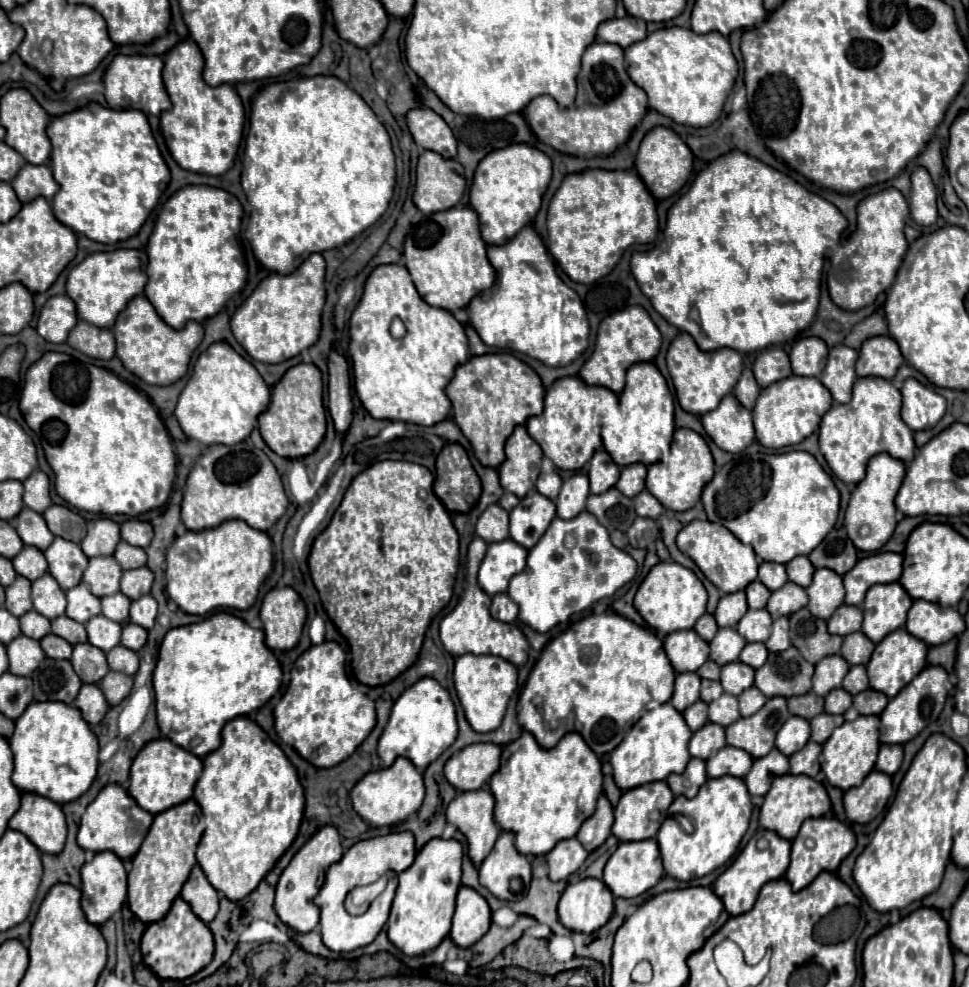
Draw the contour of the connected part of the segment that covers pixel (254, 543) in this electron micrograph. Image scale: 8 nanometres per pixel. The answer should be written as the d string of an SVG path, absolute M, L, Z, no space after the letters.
M225 520L215 528L205 528L205 530L187 530L185 534L177 536L175 542L167 550L167 596L187 614L207 614L213 608L237 608L237 610L247 610L255 604L259 586L267 578L273 566L273 544L267 532L253 530L247 526L243 520Z

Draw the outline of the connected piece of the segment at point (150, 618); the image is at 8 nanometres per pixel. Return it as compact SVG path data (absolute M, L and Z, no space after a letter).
M145 594L137 598L137 602L131 602L131 622L143 626L143 628L153 628L157 618L157 600L151 594Z

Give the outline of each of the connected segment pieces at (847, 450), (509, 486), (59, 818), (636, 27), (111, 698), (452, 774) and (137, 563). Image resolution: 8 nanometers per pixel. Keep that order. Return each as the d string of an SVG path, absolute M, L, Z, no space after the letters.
M857 378L853 386L853 400L849 404L833 404L819 426L819 446L829 468L845 484L857 484L865 476L867 460L875 454L887 452L903 462L915 456L913 430L905 426L899 416L901 392L885 378Z
M517 426L517 430L505 442L505 454L505 462L497 468L501 486L507 492L513 492L517 498L523 498L535 488L543 452L539 444L529 436L527 428Z
M33 792L21 794L21 806L9 820L9 828L23 832L41 852L49 854L61 852L67 836L61 806Z
M633 16L605 20L605 22L601 22L601 26L597 28L597 38L601 38L603 42L619 44L621 48L627 48L627 46L631 46L633 42L643 40L645 36L647 36L645 22L643 22L641 18L633 18Z
M111 670L111 672L107 672L107 676L99 682L99 686L101 686L107 702L109 702L111 706L115 706L115 704L119 704L119 702L131 692L131 688L133 688L133 678L127 676L127 674L121 674L121 672L113 672L113 670Z
M479 742L465 746L445 762L445 778L461 792L479 790L499 769L500 759L501 748L497 744Z
M121 540L121 542L117 544L117 550L115 550L113 556L115 556L115 560L121 564L123 570L141 568L141 566L145 566L145 562L147 562L145 550L137 548L137 546L129 546L129 542L125 542L125 540Z

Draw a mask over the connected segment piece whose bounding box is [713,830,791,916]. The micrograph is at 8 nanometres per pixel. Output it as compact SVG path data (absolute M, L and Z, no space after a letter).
M765 830L763 836L769 840L767 850L757 850L757 846L755 846L757 838L751 838L747 842L747 846L743 848L743 852L737 854L733 864L713 884L715 894L721 898L721 902L725 904L725 910L731 916L749 912L753 908L755 900L757 900L757 894L759 894L761 886L769 880L777 880L777 878L785 876L785 870L787 870L790 863L791 842L781 838L777 832L771 832L771 830Z

